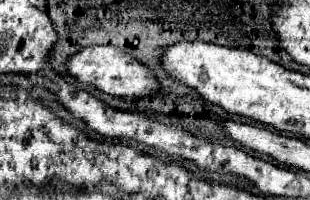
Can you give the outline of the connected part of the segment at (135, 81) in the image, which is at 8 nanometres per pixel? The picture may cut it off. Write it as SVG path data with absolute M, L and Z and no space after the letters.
M88 46L78 50L76 54L66 58L66 70L68 70L68 76L76 78L78 82L86 86L94 86L96 90L102 90L110 96L136 98L136 96L148 96L158 92L156 78L138 60L126 54L124 50L112 48L112 46Z

